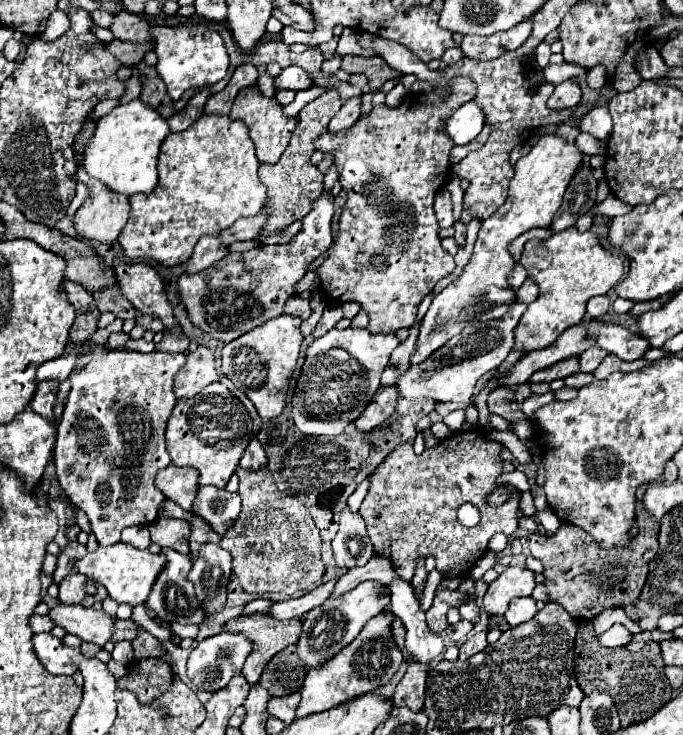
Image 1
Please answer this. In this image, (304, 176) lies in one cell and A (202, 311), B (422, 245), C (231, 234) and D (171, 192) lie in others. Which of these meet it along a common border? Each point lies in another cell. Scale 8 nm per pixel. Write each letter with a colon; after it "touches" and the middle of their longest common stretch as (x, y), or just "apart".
A: touches (311, 206)
B: touches (316, 137)
C: touches (265, 222)
D: touches (263, 185)

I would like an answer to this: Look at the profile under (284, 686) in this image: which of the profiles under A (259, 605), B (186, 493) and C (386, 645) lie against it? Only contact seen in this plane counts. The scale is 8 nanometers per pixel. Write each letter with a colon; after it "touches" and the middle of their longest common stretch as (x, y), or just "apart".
A: apart
B: apart
C: touches (303, 681)

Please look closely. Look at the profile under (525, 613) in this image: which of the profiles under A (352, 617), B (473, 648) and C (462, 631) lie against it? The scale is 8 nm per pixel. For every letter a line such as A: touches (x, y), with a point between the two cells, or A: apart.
A: apart
B: apart
C: apart

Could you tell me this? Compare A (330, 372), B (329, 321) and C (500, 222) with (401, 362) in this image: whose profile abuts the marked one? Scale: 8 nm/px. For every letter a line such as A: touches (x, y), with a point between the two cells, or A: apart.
A: touches (387, 364)
B: apart
C: touches (415, 343)

